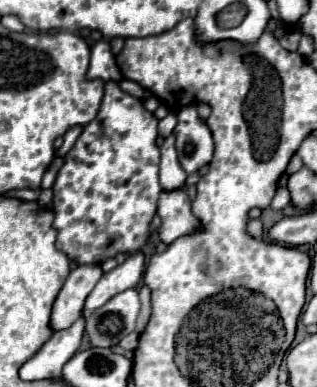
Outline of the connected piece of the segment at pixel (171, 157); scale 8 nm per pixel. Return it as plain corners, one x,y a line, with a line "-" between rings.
170,134
164,140
164,144
160,146
160,154
162,154
162,158
160,158
160,184
164,190
182,188
186,182
186,172
178,164
174,142
176,142
176,134

